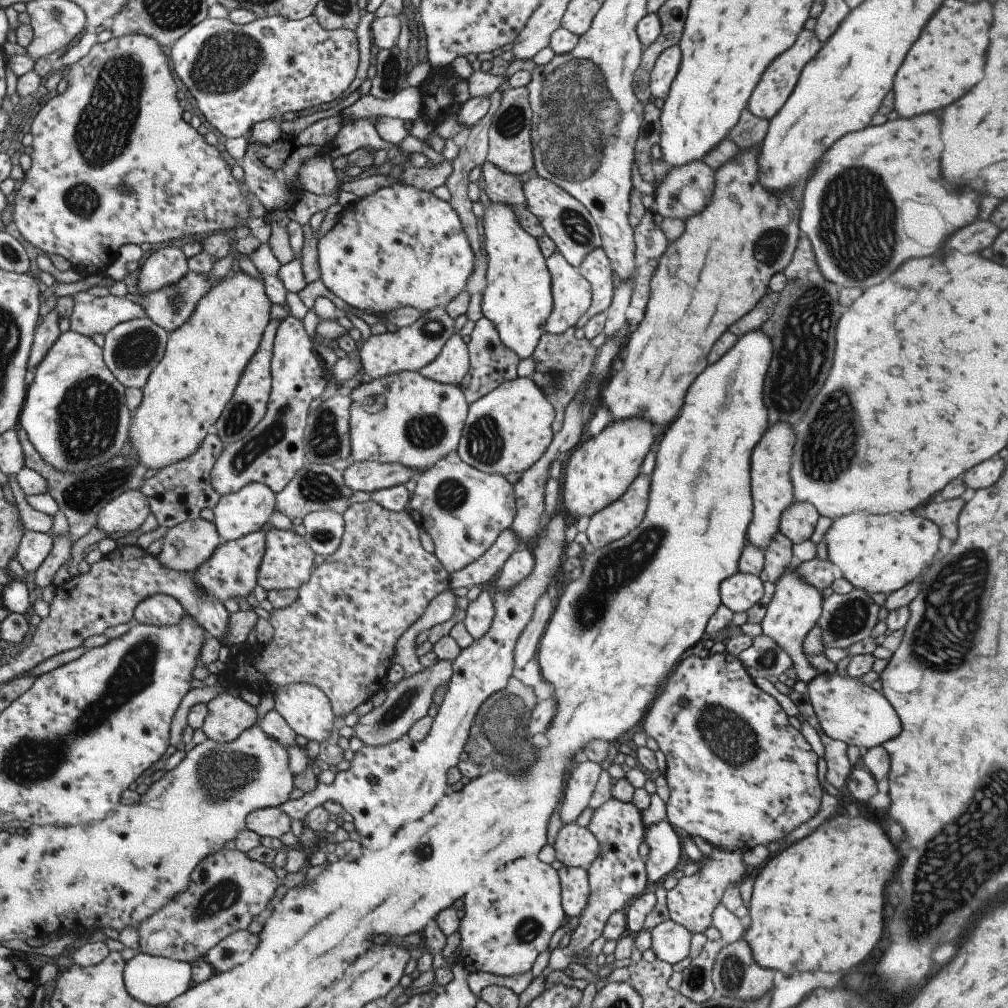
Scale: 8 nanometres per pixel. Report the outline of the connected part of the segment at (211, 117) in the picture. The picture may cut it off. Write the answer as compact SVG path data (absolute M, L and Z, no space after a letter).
M313 14L296 20L267 16L245 25L236 24L228 18L212 19L207 16L176 41L170 48L170 58L174 70L196 99L196 106L204 118L228 139L248 138L256 122L283 122L282 118L288 112L298 112L336 100L352 84L360 60L354 31L326 30Z

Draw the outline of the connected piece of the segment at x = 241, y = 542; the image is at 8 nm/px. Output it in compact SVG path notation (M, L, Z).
M266 528L248 533L246 536L233 541L223 541L217 546L209 559L203 562L194 572L193 581L206 595L217 598L222 604L230 598L239 600L252 593L257 585L257 572L265 553Z

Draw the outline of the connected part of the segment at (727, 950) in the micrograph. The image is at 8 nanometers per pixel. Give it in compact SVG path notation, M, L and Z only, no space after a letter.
M739 938L720 949L713 966L712 978L716 992L722 996L755 1001L757 998L762 997L764 993L772 990L774 984L773 974L774 970L762 968L754 960L748 941Z

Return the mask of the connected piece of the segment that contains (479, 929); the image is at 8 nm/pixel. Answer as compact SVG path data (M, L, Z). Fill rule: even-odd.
M542 861L510 862L468 892L460 917L457 931L461 941L456 959L467 970L498 976L524 974L538 954L547 950L552 934L565 922L559 871ZM532 866L540 866L540 870L532 870ZM540 874L544 874L544 882L540 882Z

